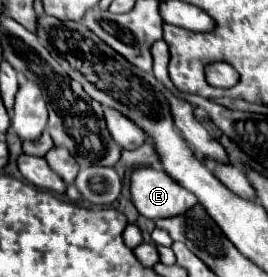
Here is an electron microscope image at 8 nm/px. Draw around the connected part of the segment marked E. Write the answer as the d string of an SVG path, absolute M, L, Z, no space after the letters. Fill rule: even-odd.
M139 167L131 175L131 197L147 219L185 215L197 205L197 197L177 185L169 175L151 167Z

